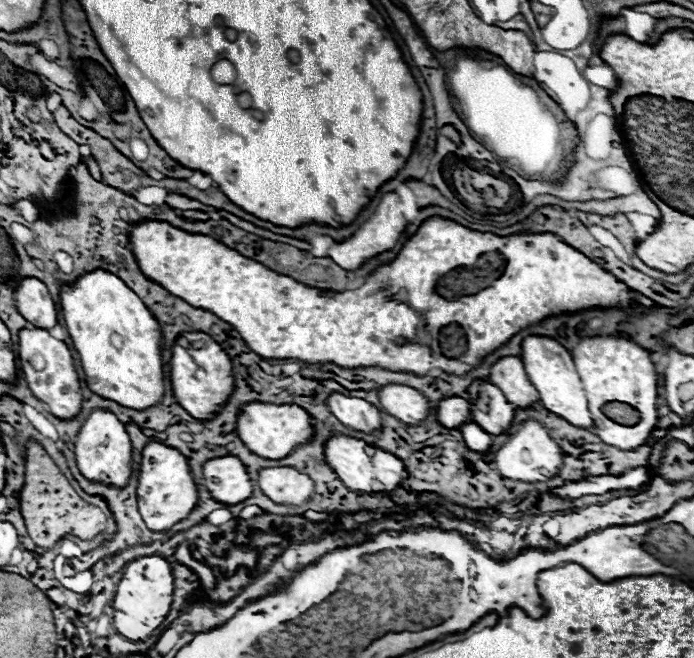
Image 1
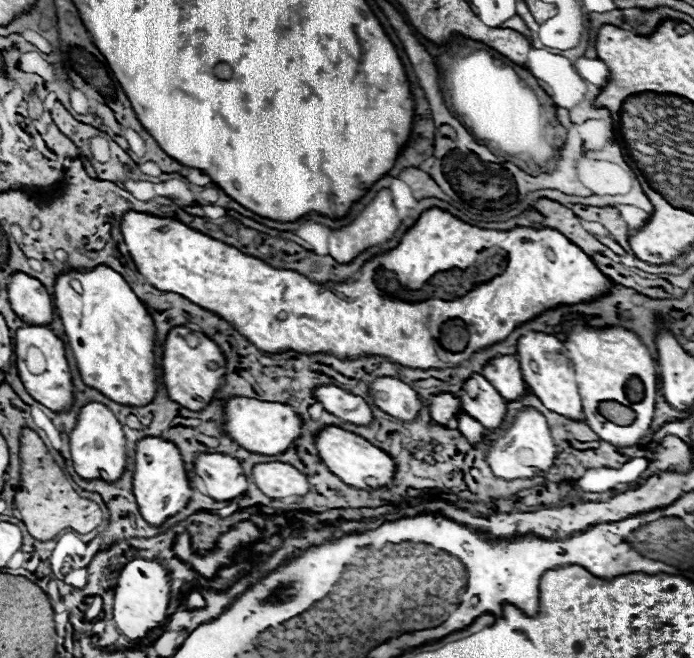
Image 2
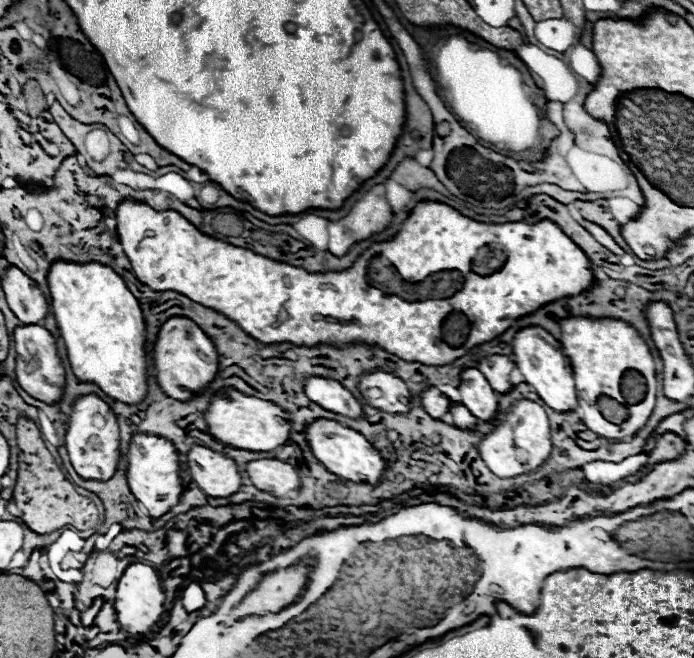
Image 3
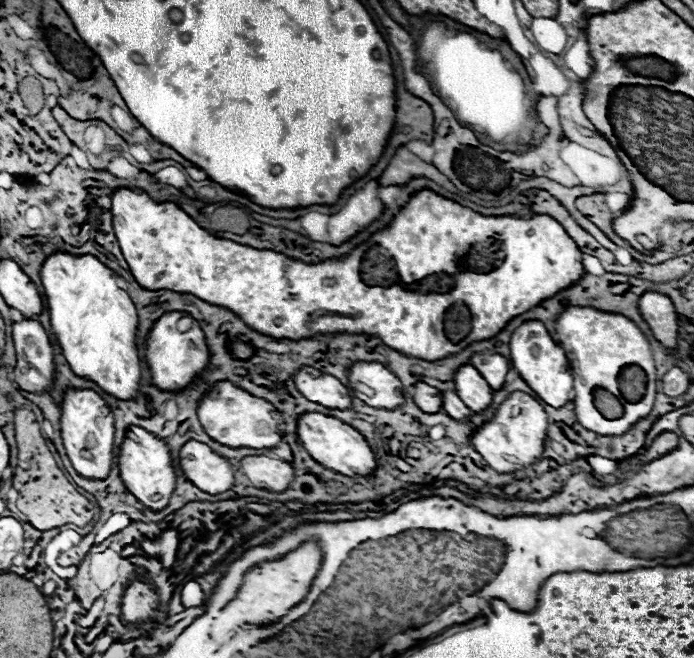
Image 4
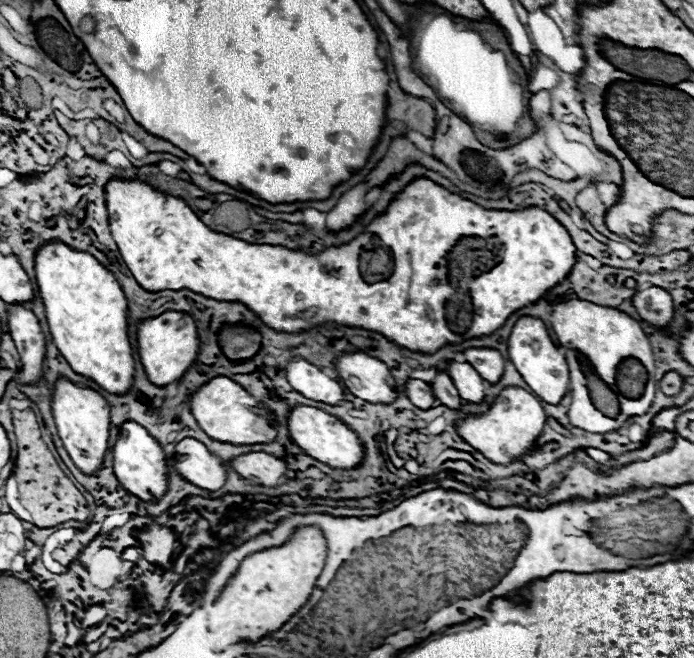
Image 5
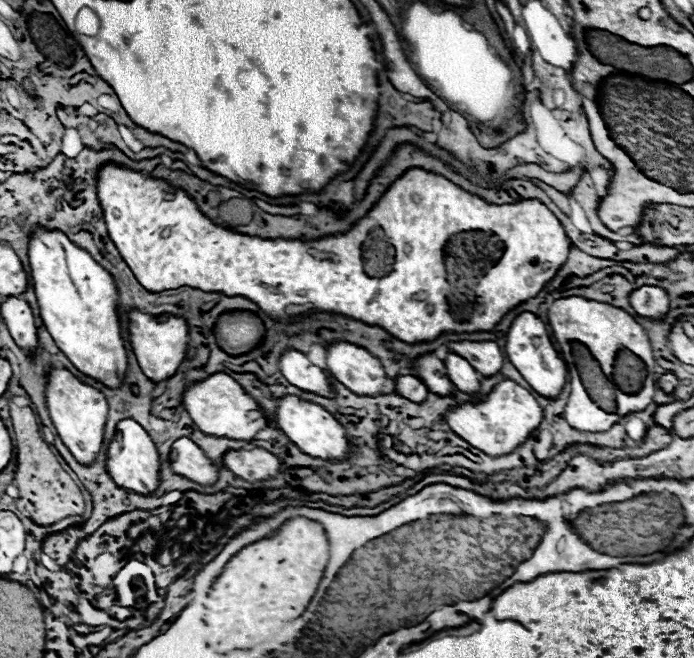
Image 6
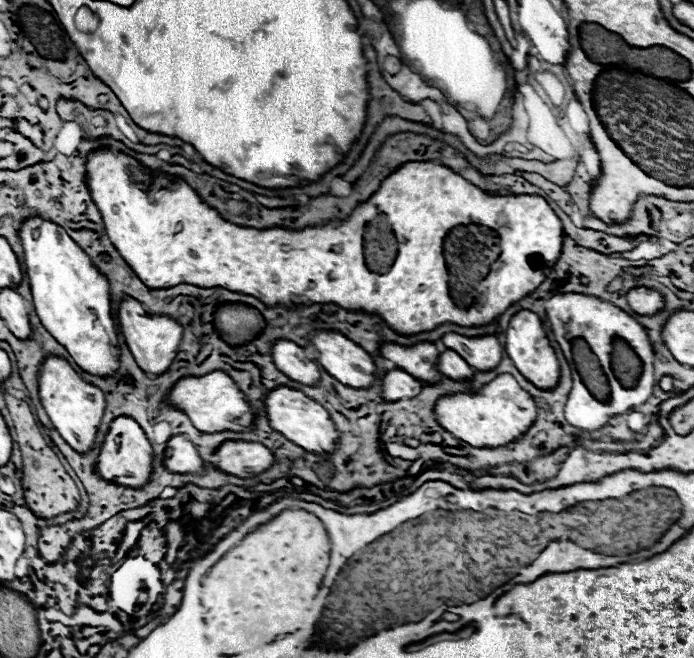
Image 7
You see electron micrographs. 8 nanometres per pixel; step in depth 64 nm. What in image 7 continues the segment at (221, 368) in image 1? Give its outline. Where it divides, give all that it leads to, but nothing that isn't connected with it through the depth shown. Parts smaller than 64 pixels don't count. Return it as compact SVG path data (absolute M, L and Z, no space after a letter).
M124 298L118 310L118 320L120 320L120 328L122 334L126 338L126 344L132 352L132 356L136 358L138 366L146 372L146 374L164 374L170 364L176 360L176 352L180 348L182 342L182 326L170 318L170 316L158 316L158 314L148 314L140 302L136 302L134 298Z

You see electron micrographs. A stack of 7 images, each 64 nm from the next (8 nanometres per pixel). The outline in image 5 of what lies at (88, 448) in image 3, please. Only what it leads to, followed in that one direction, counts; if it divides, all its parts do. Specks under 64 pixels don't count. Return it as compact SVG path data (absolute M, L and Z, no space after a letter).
M60 378L56 384L56 392L52 394L52 410L54 410L54 422L58 428L58 436L62 438L62 444L66 452L70 454L72 462L84 472L84 474L96 474L102 464L108 450L108 438L110 438L110 406L108 402L92 388L80 388L72 384L66 378Z

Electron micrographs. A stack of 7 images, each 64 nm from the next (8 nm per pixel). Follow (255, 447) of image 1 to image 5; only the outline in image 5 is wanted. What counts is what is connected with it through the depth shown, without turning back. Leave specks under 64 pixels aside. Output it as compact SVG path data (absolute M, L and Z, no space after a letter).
M212 378L212 382L206 382L196 394L192 394L190 408L200 428L218 442L236 446L270 444L278 436L272 418L268 418L268 412L264 410L264 404L254 400L240 384L230 378Z

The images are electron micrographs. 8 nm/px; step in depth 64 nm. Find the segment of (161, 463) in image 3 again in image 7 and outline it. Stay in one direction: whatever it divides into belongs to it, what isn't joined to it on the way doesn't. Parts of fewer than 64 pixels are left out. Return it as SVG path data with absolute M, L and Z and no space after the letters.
M116 418L110 424L110 432L104 438L100 456L98 456L98 472L102 478L108 482L114 482L118 486L128 486L128 488L144 488L150 482L152 474L152 464L154 464L154 450L150 440L146 438L144 430L138 426L136 420L132 418Z

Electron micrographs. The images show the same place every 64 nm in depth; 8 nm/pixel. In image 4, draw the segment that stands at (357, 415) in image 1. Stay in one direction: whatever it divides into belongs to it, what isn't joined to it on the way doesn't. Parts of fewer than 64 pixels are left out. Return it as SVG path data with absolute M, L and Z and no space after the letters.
M302 368L296 374L296 388L310 402L322 404L326 408L332 408L332 410L350 410L352 408L350 390L344 384L340 384L334 376L322 374L314 368Z

